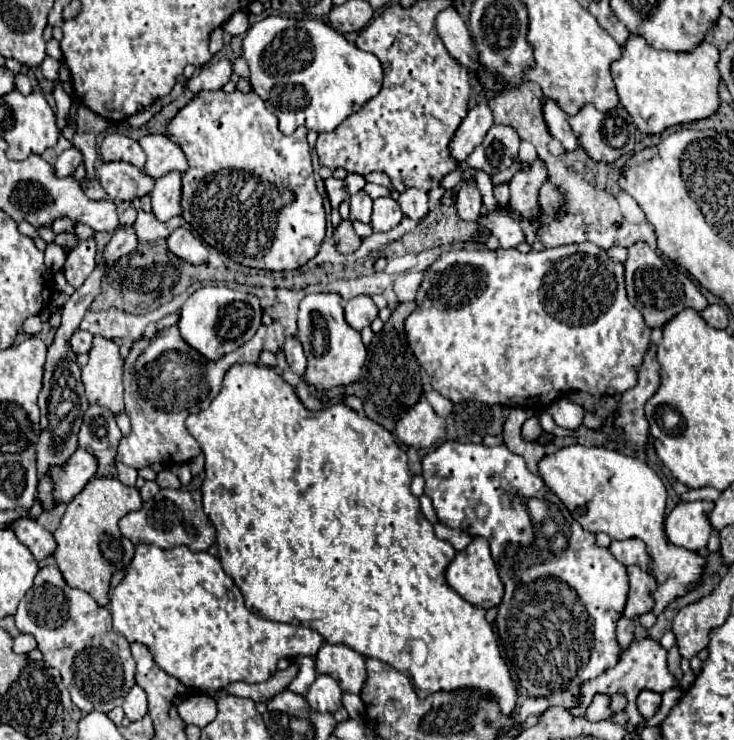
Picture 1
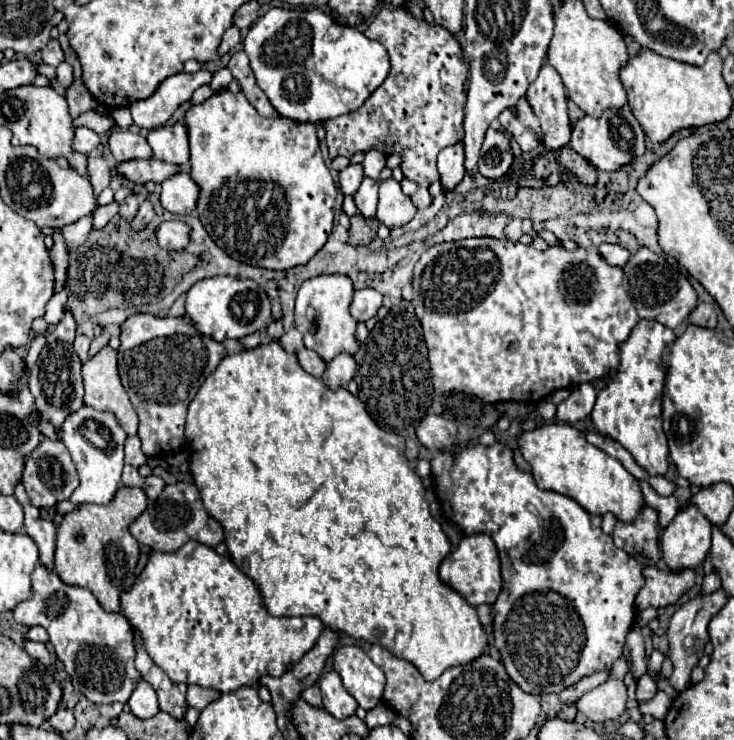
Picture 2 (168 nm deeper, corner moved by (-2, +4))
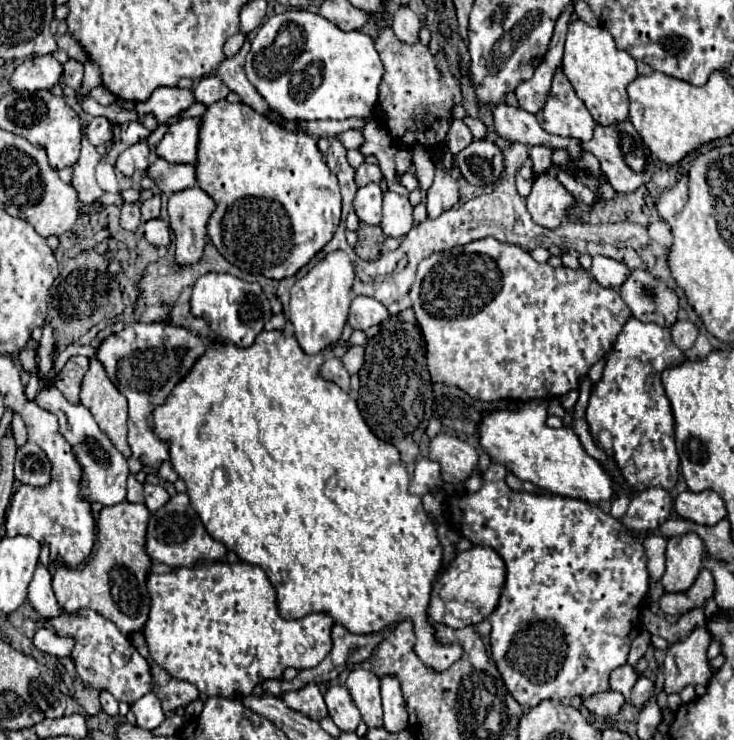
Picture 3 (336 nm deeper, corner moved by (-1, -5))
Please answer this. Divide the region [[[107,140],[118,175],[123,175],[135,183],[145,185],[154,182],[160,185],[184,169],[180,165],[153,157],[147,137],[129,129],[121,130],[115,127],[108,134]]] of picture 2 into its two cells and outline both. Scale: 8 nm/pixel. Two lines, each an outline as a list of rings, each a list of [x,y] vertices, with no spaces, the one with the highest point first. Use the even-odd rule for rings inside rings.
[[[115,127],[108,134],[107,140],[114,164],[153,156],[147,137],[139,133],[133,133],[129,129],[121,130]]]
[[[153,156],[143,159],[132,159],[132,161],[114,164],[114,166],[118,175],[123,175],[130,181],[141,185],[145,185],[148,182],[160,185],[166,179],[176,173],[180,173],[184,169],[180,165],[160,161]]]

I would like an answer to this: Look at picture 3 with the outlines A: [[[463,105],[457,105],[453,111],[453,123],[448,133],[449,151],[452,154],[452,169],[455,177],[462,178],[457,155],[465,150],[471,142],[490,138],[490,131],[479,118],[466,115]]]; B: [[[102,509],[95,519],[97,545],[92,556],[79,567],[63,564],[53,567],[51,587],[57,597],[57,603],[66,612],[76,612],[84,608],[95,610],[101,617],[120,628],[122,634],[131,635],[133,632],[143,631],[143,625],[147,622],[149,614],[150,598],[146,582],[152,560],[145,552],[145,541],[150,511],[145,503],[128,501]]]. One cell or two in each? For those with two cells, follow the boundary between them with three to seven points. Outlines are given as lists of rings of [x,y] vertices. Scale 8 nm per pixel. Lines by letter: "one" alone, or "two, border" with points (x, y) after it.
A: two, border (466, 115), (463, 121), (472, 133), (474, 140)
B: one

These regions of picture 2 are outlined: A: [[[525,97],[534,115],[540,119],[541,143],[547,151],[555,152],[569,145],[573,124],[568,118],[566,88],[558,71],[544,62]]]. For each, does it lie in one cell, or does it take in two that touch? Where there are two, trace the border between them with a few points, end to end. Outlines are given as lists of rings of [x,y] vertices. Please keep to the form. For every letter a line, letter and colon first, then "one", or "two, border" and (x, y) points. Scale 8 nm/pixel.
A: one

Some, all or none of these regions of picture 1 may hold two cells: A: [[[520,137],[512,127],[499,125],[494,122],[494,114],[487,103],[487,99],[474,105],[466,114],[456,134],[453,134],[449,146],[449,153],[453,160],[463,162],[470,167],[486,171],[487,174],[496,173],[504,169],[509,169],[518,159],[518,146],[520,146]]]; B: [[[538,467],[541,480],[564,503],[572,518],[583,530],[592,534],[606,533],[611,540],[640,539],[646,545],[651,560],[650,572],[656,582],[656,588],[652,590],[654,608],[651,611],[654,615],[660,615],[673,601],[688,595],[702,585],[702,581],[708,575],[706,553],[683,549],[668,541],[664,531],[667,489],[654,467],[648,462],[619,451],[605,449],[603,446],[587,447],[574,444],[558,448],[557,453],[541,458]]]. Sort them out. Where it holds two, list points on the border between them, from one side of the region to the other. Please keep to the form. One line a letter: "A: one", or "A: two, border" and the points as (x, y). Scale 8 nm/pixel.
A: two, border (494, 123), (481, 141), (466, 159)
B: one

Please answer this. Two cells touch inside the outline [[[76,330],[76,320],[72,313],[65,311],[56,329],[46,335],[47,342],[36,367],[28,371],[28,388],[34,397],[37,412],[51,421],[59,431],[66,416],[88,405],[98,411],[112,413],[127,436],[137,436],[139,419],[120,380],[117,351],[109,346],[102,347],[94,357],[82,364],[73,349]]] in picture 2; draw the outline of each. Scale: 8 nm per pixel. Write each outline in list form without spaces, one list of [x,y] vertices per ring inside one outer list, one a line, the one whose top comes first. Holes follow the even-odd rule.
[[[65,311],[62,320],[52,333],[47,334],[47,342],[38,357],[34,369],[28,371],[28,388],[34,397],[37,412],[51,421],[59,431],[66,416],[83,407],[84,386],[81,375],[82,362],[73,349],[77,326],[72,313]]]
[[[109,346],[102,347],[94,357],[88,358],[82,365],[81,375],[85,391],[83,397],[84,405],[94,407],[98,411],[112,413],[127,436],[137,436],[139,419],[120,380],[117,351]]]

